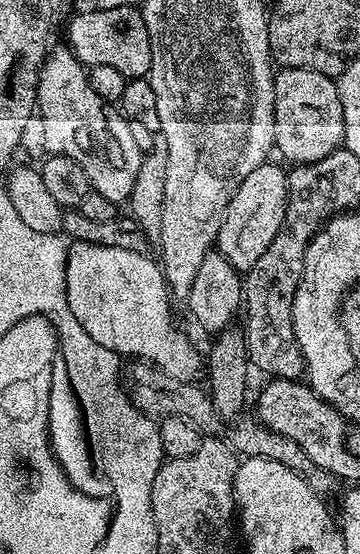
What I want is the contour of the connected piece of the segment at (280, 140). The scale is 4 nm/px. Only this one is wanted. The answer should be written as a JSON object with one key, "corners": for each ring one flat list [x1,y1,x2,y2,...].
{"corners":[[280,69,274,77,275,148,288,163,305,165,326,159,344,144,344,116,340,86,318,71]]}

